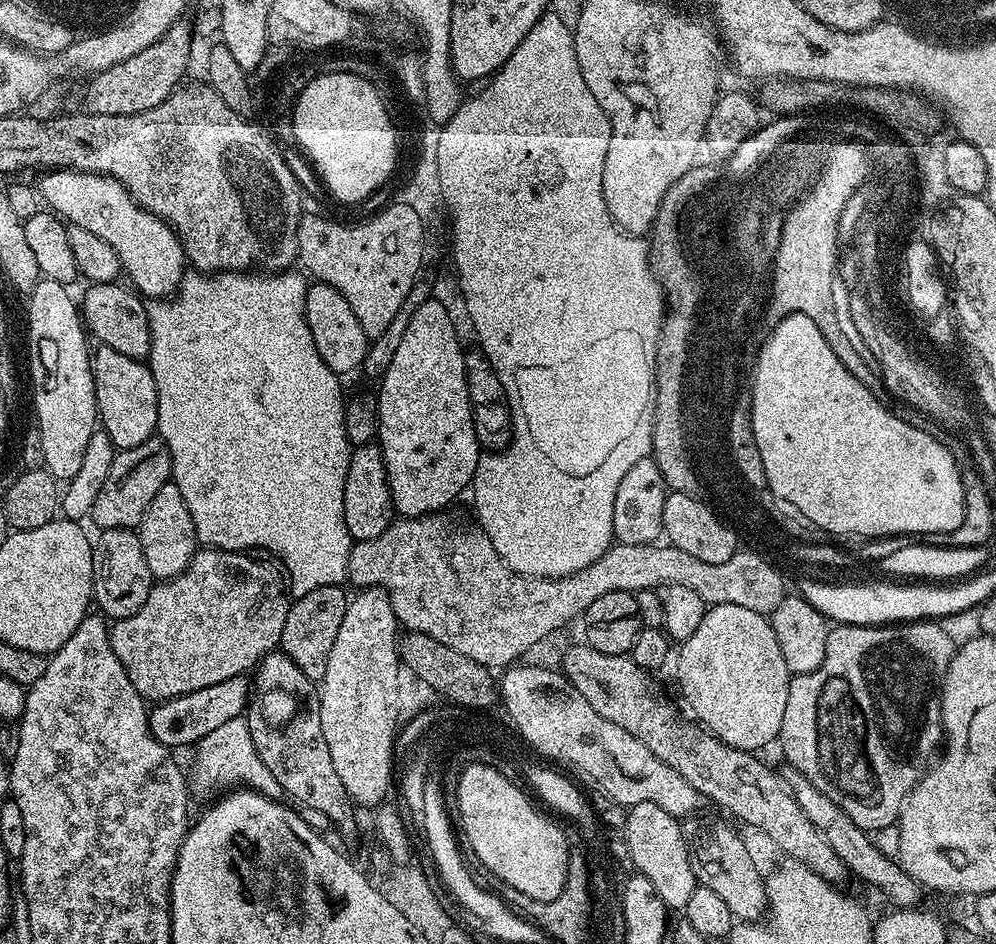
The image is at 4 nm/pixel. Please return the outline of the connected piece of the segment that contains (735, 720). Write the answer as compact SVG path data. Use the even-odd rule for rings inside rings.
M714 604L705 611L698 630L690 634L680 645L680 657L676 660L676 676L680 679L680 692L692 707L695 719L712 735L732 748L755 753L775 741L782 730L782 714L786 714L786 694L790 673L786 658L782 658L782 646L774 638L772 621L763 612L746 610L746 606Z

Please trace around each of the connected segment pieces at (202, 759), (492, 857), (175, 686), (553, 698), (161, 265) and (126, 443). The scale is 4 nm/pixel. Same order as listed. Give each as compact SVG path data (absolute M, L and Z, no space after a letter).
M243 715L228 720L212 733L206 734L195 744L193 752L194 760L192 770L190 768L188 772L188 781L191 793L195 797L198 795L206 798L212 794L216 796L223 790L239 786L262 792L272 800L280 800L284 796L281 784L266 768L262 758L258 757L253 738L250 736L249 724Z
M469 763L456 784L456 808L460 811L463 839L470 842L474 854L506 886L522 890L538 902L550 902L562 894L568 877L568 840L552 820L547 820L528 801L529 793L519 788L514 779L488 764Z
M201 547L192 555L192 561L182 574L173 580L153 583L142 607L130 614L130 618L117 620L111 625L108 637L114 654L118 662L122 662L130 682L134 682L134 690L138 690L145 701L173 699L247 673L255 669L267 652L279 645L290 600L285 585L283 588L276 581L275 574L250 557L242 552Z
M524 663L509 667L498 680L499 703L502 708L504 704L512 719L511 727L523 743L525 740L538 755L545 756L548 759L545 761L564 770L569 768L568 772L581 785L602 790L602 794L610 794L619 804L654 802L654 806L662 806L666 814L677 818L685 818L699 810L702 805L700 792L694 790L674 766L666 766L650 746L638 742L630 730L622 730L618 722L602 718L602 714L578 694L563 671Z
M57 168L43 173L38 195L51 211L61 220L74 226L82 226L90 230L90 234L98 234L118 254L120 266L125 277L129 276L131 287L144 298L168 298L179 288L186 275L186 257L176 231L161 216L147 212L137 204L135 198L113 176L103 176L100 172L78 172L70 168Z
M113 348L97 349L90 359L99 427L110 434L110 442L114 442L117 450L142 446L142 442L157 435L158 390L154 386L154 374L144 360L135 360Z

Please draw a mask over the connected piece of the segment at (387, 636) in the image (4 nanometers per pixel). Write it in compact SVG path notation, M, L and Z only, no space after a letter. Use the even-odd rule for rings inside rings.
M364 588L355 594L357 596L353 595L348 601L338 638L334 638L330 658L326 658L326 674L318 684L320 717L322 734L326 734L326 746L330 746L330 759L334 762L334 770L338 770L338 778L342 778L342 786L346 786L357 805L376 806L387 797L384 795L388 787L391 789L394 784L392 758L398 732L392 728L392 723L396 711L396 662L401 660L396 636L398 625L390 598L383 588Z

